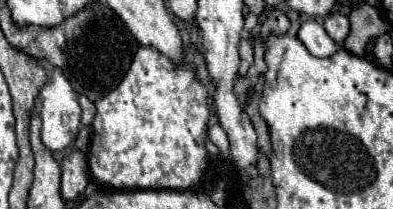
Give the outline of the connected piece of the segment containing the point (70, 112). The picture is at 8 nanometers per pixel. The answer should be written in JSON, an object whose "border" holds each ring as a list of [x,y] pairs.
{"border":[[[54,68],[50,82],[40,90],[40,118],[42,118],[42,142],[48,150],[60,152],[68,148],[80,126],[80,104],[76,92],[64,74]]]}

